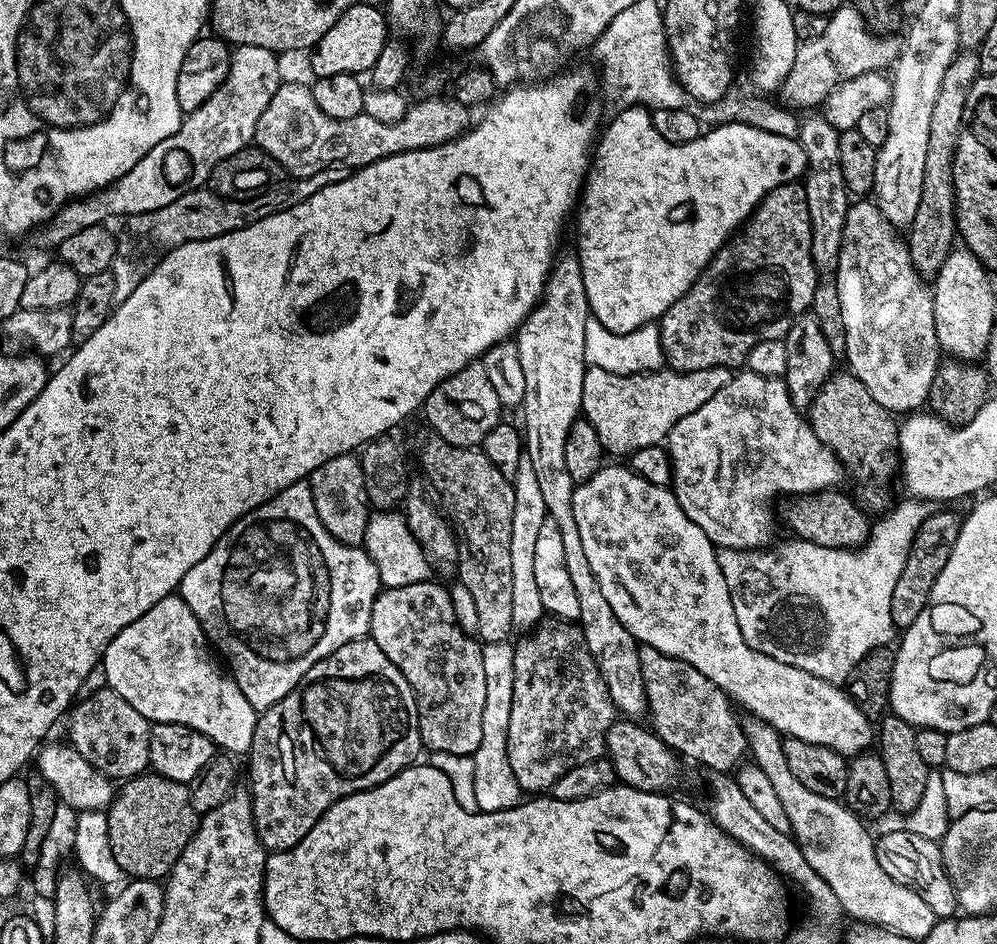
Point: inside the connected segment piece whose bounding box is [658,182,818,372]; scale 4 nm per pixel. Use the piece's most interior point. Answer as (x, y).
(756, 286)

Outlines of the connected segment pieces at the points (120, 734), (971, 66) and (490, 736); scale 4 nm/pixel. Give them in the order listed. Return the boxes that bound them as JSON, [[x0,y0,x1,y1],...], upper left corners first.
[[67,687,150,782],[906,50,981,278],[471,640,522,812]]

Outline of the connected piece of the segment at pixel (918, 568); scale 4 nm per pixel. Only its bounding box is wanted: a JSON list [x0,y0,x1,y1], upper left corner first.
[890,511,960,629]

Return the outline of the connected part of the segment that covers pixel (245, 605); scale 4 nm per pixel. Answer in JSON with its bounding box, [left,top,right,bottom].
[178,482,381,710]

